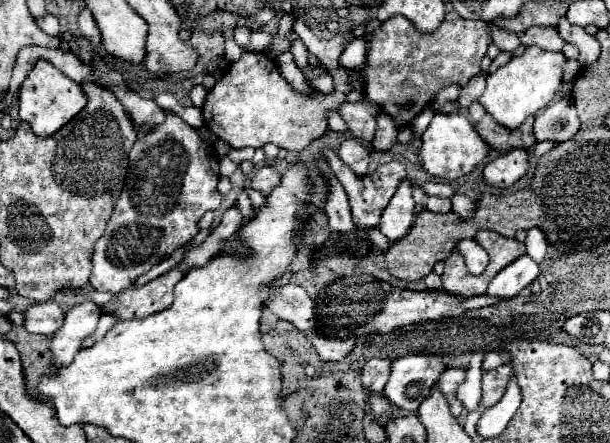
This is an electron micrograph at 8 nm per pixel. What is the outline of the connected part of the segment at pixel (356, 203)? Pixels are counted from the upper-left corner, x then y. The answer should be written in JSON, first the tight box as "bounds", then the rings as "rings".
{"bounds":[325,150,407,230],"rings":[[[325,150],[325,158],[333,170],[333,174],[337,176],[337,180],[343,184],[347,196],[349,196],[349,202],[351,202],[351,210],[353,210],[353,222],[359,230],[369,230],[369,228],[375,228],[379,224],[379,218],[381,218],[381,212],[385,210],[385,206],[389,204],[389,200],[393,198],[399,182],[407,180],[407,172],[405,172],[405,164],[401,162],[389,162],[389,164],[383,164],[379,166],[373,174],[369,176],[363,176],[363,178],[355,178],[355,174],[351,174],[351,168],[345,166],[345,162],[337,156],[337,152],[333,150]]]}

